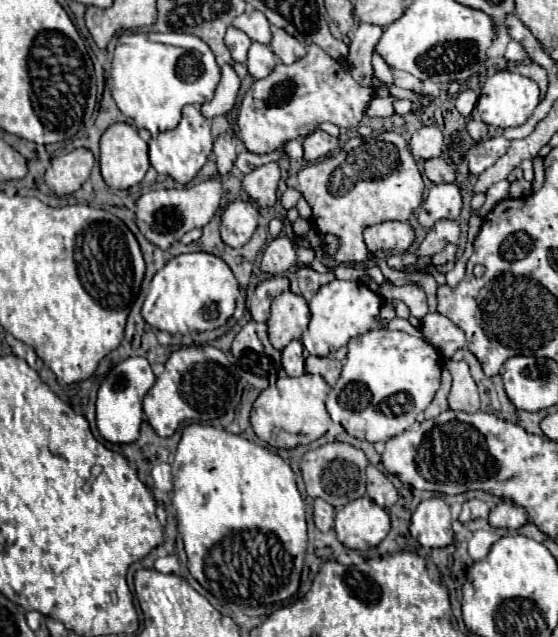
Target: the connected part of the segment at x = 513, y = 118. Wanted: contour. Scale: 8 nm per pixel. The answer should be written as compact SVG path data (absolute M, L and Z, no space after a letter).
M499 71L485 81L477 101L477 113L481 115L481 121L485 121L487 125L507 129L523 125L535 111L537 103L539 103L539 87L535 81L511 71Z

